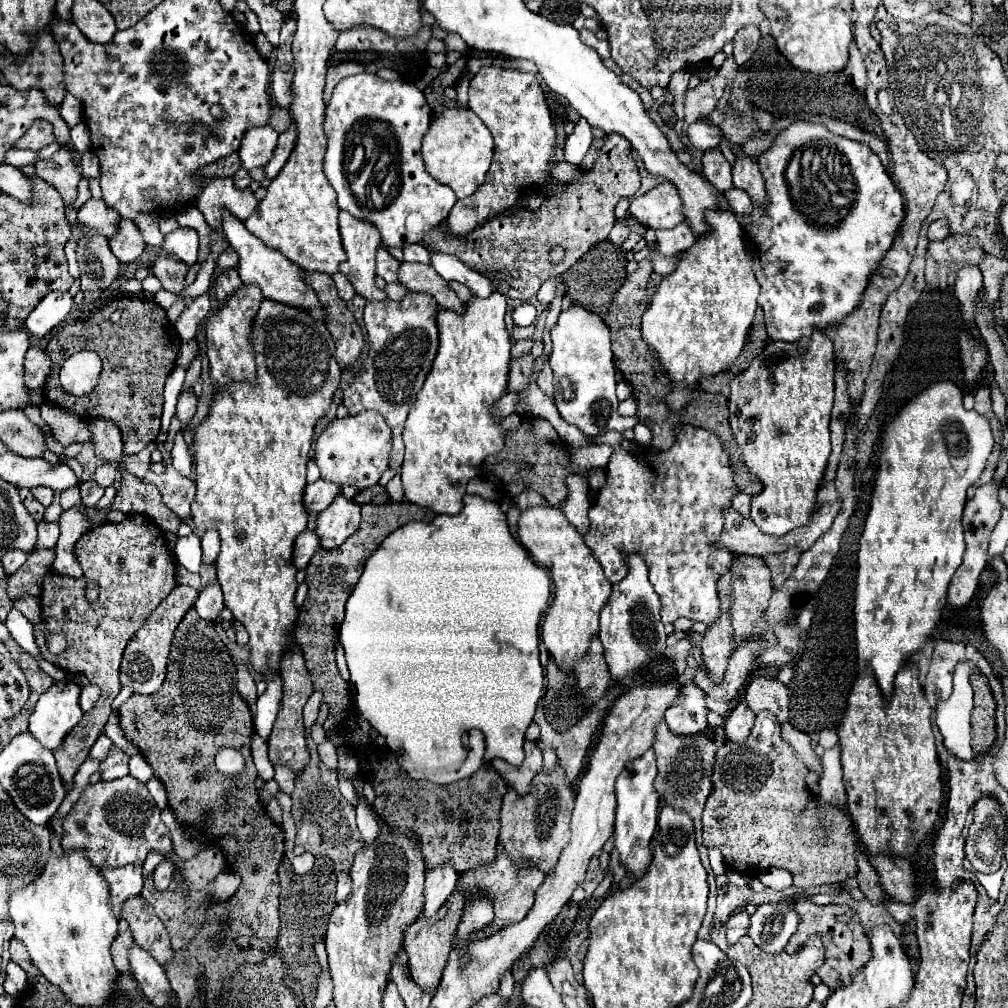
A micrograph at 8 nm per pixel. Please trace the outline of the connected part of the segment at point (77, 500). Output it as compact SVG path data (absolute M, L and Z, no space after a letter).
M73 486L71 490L61 492L61 506L65 510L69 510L69 508L81 508L81 496L79 496L79 488L77 486Z

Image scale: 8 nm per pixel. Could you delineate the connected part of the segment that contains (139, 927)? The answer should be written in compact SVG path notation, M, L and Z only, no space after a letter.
M133 896L133 900L125 902L121 914L129 922L135 944L145 948L161 966L167 966L175 952L169 944L169 934L163 922L157 918L153 906L143 896Z

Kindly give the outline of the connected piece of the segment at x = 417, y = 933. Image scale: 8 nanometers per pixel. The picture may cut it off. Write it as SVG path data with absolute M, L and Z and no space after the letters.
M457 890L455 894L449 896L449 900L443 904L443 908L437 916L433 916L433 918L419 916L417 922L413 922L405 932L405 952L409 956L407 966L411 972L411 978L415 984L419 984L427 992L435 992L435 988L441 982L441 974L443 974L443 968L447 964L455 932L457 932L457 926L461 922L461 916L463 916L463 902L465 900L461 896L461 890Z

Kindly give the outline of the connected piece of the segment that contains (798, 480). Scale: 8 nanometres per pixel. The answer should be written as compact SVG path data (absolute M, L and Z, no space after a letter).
M813 332L813 336L805 342L769 342L765 350L751 362L751 366L731 382L729 424L749 472L755 474L763 484L763 490L753 496L751 520L765 534L783 536L793 528L807 524L811 514L817 510L815 494L831 454L829 418L835 392L833 374L833 344L825 332Z

